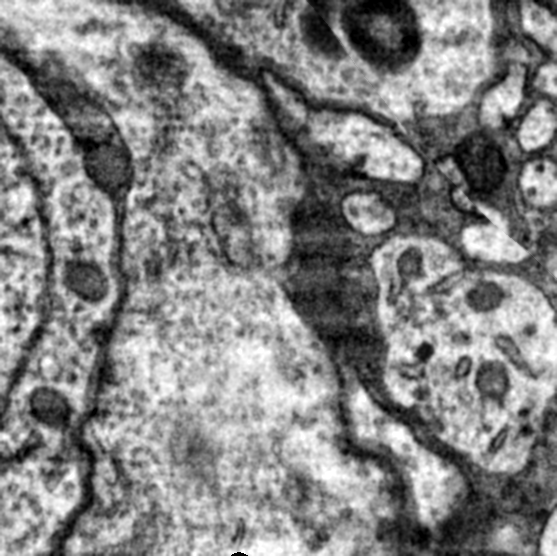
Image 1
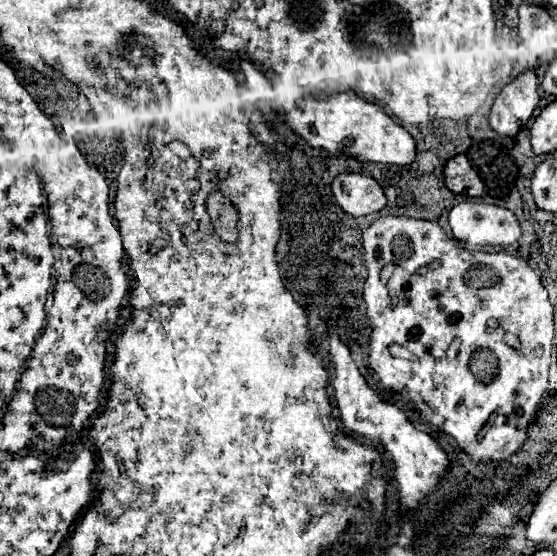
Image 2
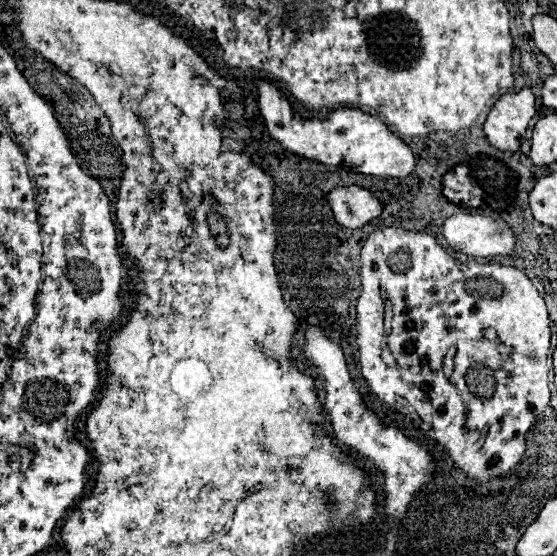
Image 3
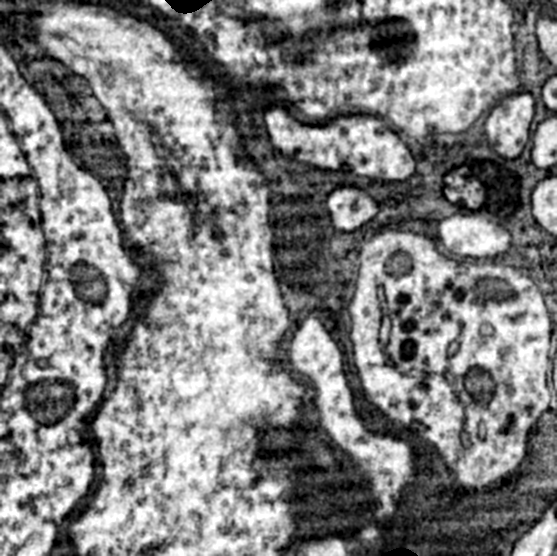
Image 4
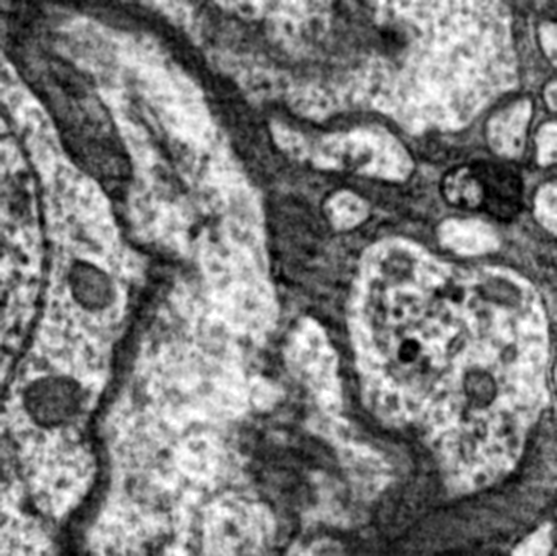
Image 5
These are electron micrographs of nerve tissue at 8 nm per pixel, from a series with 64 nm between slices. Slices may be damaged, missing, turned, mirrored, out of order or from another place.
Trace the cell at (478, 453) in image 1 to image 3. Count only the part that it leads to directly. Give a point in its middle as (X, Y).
(437, 303)

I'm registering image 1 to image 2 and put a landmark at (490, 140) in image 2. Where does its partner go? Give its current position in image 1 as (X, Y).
(478, 140)

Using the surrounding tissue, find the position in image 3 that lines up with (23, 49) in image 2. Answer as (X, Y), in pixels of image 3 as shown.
(25, 39)

